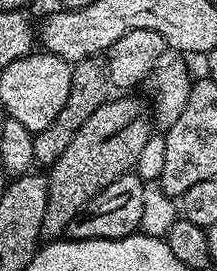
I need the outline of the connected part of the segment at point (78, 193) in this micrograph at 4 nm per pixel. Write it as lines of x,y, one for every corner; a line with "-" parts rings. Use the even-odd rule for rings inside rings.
110,98
98,107
85,125
74,134
65,153
49,167
46,209
42,216
41,241
51,242
67,233
70,221
84,208
90,198
110,182
127,175
152,135
152,120
136,98

